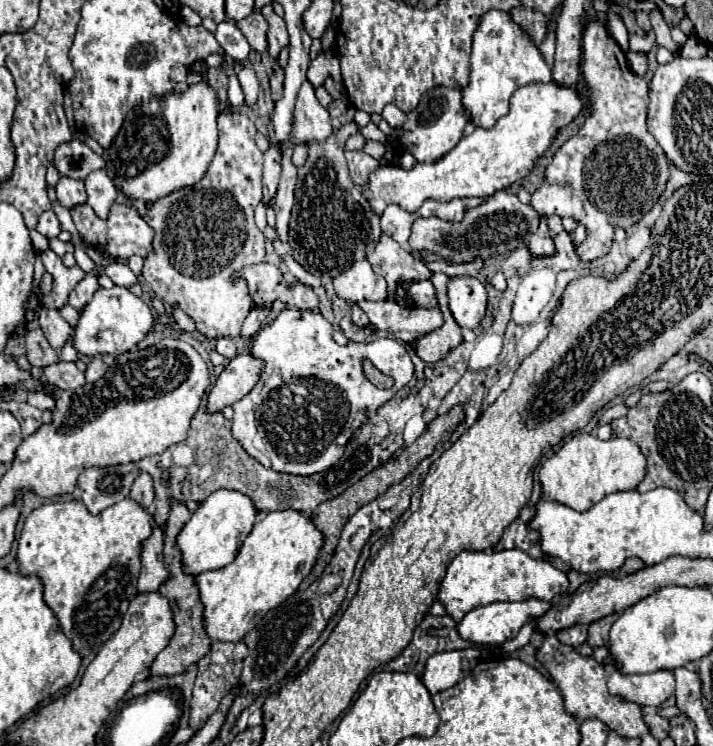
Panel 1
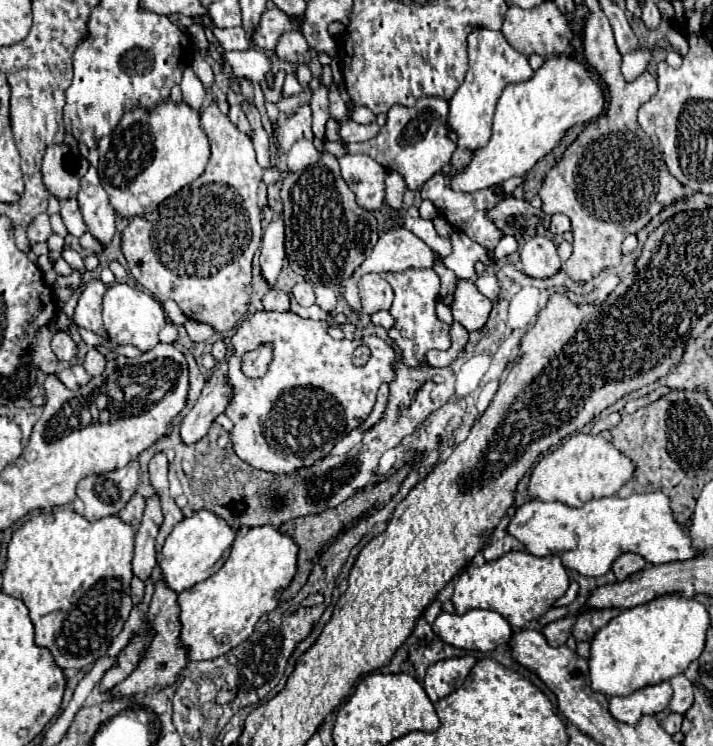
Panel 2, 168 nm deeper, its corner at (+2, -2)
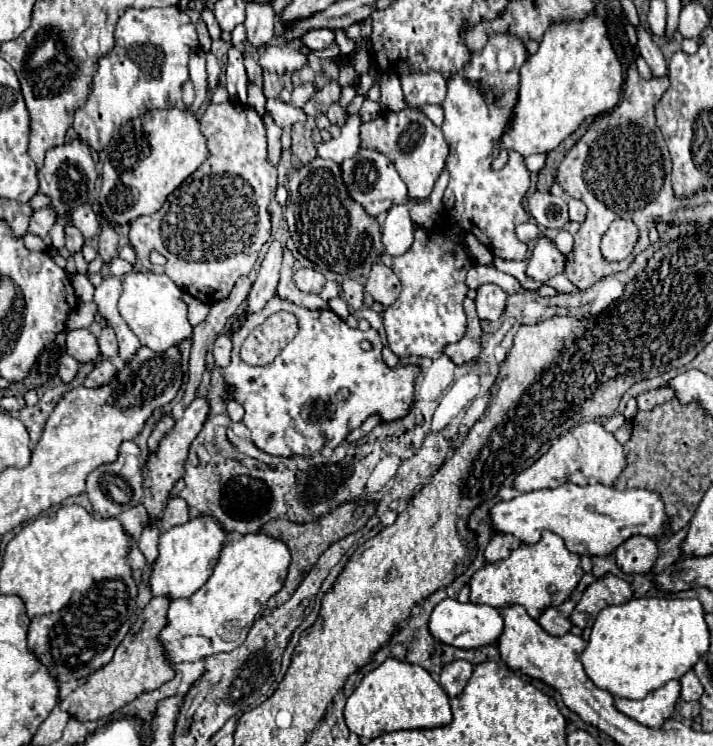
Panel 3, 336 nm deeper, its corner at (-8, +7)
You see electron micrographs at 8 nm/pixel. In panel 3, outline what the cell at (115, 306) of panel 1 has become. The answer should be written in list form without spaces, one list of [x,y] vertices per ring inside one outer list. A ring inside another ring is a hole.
[[[126,273],[122,279],[122,297],[118,303],[122,319],[140,339],[140,343],[156,353],[166,351],[168,347],[180,345],[192,337],[192,325],[188,321],[188,307],[182,299],[182,289],[168,279],[164,273]]]

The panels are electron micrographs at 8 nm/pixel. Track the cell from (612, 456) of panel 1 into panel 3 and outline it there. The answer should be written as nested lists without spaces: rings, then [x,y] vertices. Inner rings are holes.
[[[596,421],[582,423],[568,433],[560,435],[560,439],[538,459],[534,461],[528,469],[516,475],[514,479],[514,489],[520,493],[526,491],[538,491],[538,489],[552,489],[560,487],[564,483],[576,483],[576,485],[592,485],[592,483],[602,483],[602,485],[614,485],[622,469],[626,467],[626,457],[622,445],[616,441],[616,437]]]

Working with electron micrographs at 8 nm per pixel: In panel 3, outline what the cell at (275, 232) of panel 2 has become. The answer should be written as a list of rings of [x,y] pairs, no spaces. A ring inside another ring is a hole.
[[[272,243],[264,261],[262,261],[262,267],[258,271],[258,277],[248,293],[248,305],[244,309],[244,313],[230,323],[230,333],[238,331],[244,323],[244,317],[248,313],[256,313],[256,311],[262,311],[264,305],[268,303],[268,299],[272,299],[276,295],[276,285],[278,285],[278,275],[280,275],[280,263],[282,263],[282,251],[284,251],[284,245],[280,243]]]

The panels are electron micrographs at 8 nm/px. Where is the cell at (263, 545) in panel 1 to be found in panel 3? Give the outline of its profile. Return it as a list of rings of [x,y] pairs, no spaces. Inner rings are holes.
[[[262,533],[244,535],[220,551],[210,579],[186,599],[176,599],[168,607],[168,623],[158,639],[172,665],[206,659],[214,653],[232,651],[242,645],[254,619],[266,601],[284,585],[290,565],[288,547]]]

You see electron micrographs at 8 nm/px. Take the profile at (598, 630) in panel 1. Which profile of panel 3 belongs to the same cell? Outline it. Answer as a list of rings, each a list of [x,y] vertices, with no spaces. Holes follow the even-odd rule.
[[[606,573],[604,577],[596,579],[580,597],[580,601],[576,603],[570,619],[574,625],[578,625],[580,629],[584,627],[592,627],[596,615],[608,607],[608,605],[620,605],[632,599],[632,589],[630,583]]]

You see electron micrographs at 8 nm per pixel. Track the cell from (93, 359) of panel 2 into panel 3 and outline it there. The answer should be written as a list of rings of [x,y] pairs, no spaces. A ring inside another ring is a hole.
[[[106,325],[106,327],[102,329],[102,333],[100,333],[100,337],[98,337],[98,343],[100,343],[100,353],[102,353],[102,357],[110,359],[110,357],[118,355],[116,335],[114,335],[112,327],[108,327],[108,325]]]

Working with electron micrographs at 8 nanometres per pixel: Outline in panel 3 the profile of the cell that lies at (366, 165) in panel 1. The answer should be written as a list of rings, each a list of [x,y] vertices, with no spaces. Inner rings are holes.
[[[360,149],[356,157],[346,159],[340,163],[342,169],[342,179],[344,185],[348,187],[348,193],[352,195],[352,199],[356,203],[360,203],[368,215],[378,217],[380,213],[388,211],[392,205],[396,203],[404,203],[404,199],[408,199],[408,191],[404,181],[400,179],[400,175],[396,173],[396,169],[392,167],[392,163],[378,151],[372,149]]]

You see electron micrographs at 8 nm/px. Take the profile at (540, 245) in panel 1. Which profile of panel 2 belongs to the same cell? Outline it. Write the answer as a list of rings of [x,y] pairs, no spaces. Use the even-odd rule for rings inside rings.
[[[534,236],[524,244],[520,248],[520,262],[522,272],[532,278],[548,278],[562,266],[556,244],[546,236]]]

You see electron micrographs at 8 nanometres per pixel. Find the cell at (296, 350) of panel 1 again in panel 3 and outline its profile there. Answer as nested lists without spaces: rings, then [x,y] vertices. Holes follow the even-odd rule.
[[[274,295],[268,305],[260,311],[260,313],[252,313],[246,317],[246,323],[242,325],[240,331],[236,331],[232,335],[232,363],[224,369],[224,379],[226,383],[234,385],[236,391],[230,395],[230,399],[238,401],[244,407],[244,419],[242,423],[250,429],[252,433],[252,441],[254,445],[268,453],[268,455],[310,455],[314,451],[320,451],[326,441],[328,447],[336,447],[338,443],[342,443],[346,439],[346,435],[360,427],[370,415],[380,415],[380,421],[384,423],[392,423],[396,419],[402,419],[404,415],[408,415],[412,403],[414,403],[414,381],[420,375],[420,367],[416,365],[398,365],[396,369],[390,369],[384,361],[382,361],[382,341],[378,331],[368,329],[368,331],[360,331],[360,329],[352,329],[348,327],[334,311],[330,309],[320,309],[320,311],[310,311],[306,307],[294,305],[290,301],[280,299],[278,295]],[[276,311],[292,311],[298,319],[300,331],[298,335],[280,351],[280,355],[264,365],[264,367],[254,367],[248,365],[240,359],[240,347],[242,341],[250,335],[250,331],[264,323],[272,313]],[[368,339],[372,343],[370,351],[364,351],[360,347],[360,343]]]

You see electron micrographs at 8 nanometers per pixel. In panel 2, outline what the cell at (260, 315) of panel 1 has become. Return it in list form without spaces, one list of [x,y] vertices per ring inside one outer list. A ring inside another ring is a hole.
[[[270,290],[262,298],[262,304],[264,304],[264,310],[276,310],[276,312],[290,310],[290,298],[280,290]]]

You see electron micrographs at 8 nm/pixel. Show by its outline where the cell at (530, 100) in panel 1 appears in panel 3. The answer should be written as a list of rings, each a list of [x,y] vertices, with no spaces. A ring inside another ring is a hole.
[[[590,13],[582,21],[554,23],[544,33],[538,51],[530,55],[520,69],[518,103],[512,123],[502,137],[502,153],[494,159],[492,167],[504,167],[510,149],[518,151],[522,157],[556,149],[586,117],[614,109],[620,101],[622,85],[624,65],[612,45],[606,17]]]

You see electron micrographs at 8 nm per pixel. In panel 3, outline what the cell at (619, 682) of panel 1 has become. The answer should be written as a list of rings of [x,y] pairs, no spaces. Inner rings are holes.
[[[670,681],[664,687],[648,693],[648,697],[634,701],[634,699],[614,699],[614,707],[618,711],[622,711],[624,715],[628,715],[630,719],[658,729],[662,727],[664,721],[668,721],[674,713],[676,701],[680,699],[680,683],[678,681]]]

